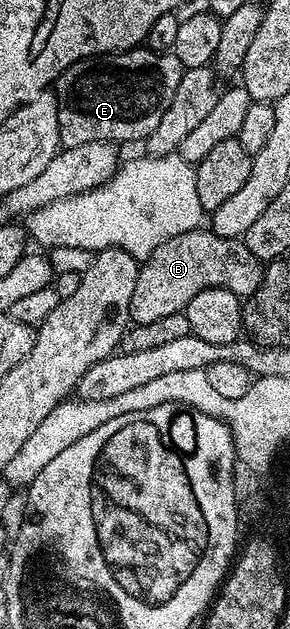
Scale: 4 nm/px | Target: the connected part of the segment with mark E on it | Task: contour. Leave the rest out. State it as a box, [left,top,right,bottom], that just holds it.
[54,47,184,149]

